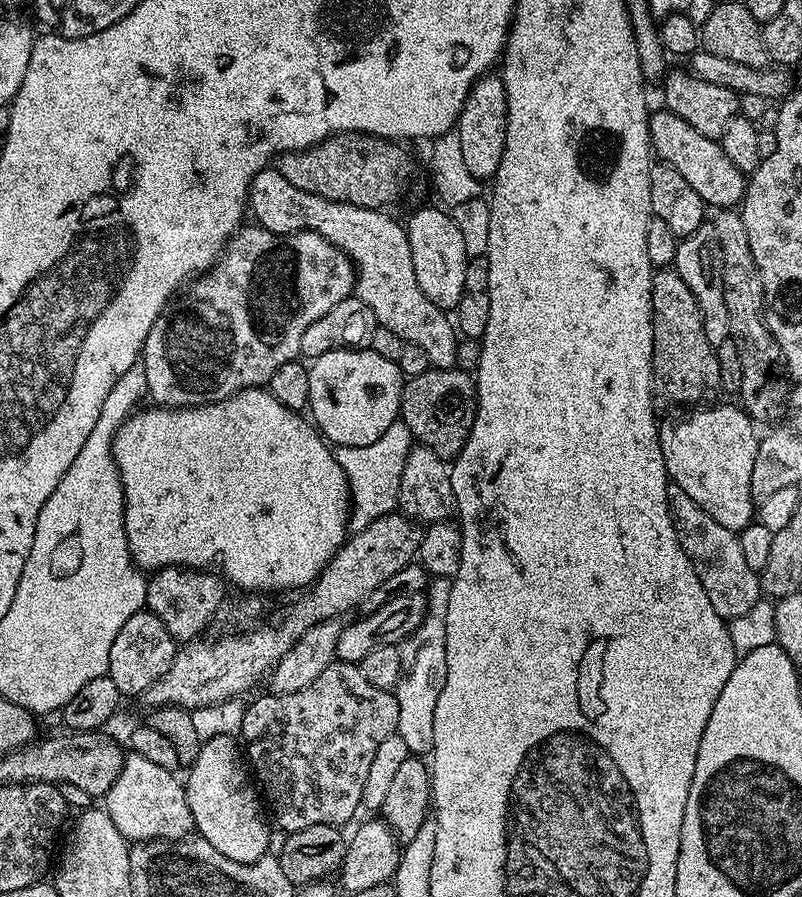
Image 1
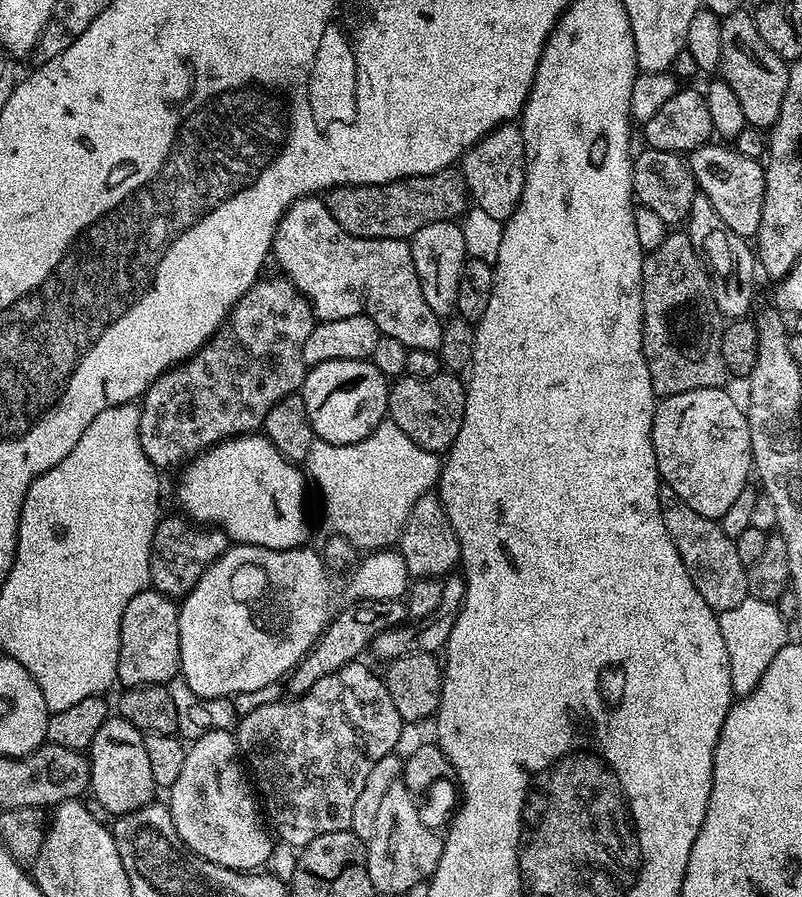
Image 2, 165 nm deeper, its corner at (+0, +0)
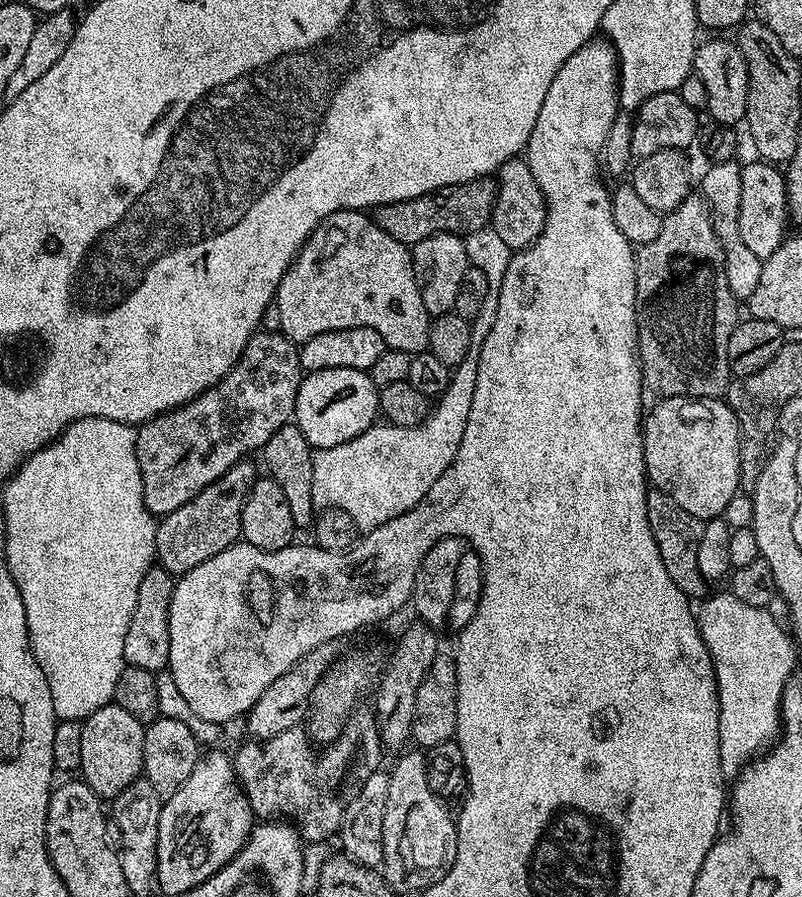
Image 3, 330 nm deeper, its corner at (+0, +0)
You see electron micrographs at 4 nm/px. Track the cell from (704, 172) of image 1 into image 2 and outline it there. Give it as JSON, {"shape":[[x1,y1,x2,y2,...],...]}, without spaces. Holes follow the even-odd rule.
{"shape":[[720,142,703,144,687,157,690,170,696,179,696,187,703,196,710,198,710,206,718,210,722,222,726,222,726,226,730,226,734,234,741,238,755,237,758,222,762,222,762,202,766,190,765,165,760,160,746,158,746,154,738,154,735,147,716,143]]}

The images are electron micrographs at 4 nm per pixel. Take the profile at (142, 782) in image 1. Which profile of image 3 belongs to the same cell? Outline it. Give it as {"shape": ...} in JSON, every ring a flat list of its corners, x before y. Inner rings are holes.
{"shape":[[114,702,94,710,83,720,79,775,98,797,114,798,126,790,126,786,141,779,144,770,144,729,145,725,140,724,134,714,126,714,126,710]]}

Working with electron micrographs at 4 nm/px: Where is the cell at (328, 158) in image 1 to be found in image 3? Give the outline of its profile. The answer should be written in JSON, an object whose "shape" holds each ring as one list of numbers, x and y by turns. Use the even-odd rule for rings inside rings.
{"shape":[[484,176,480,180,439,188,436,192,422,194,406,202,383,204,381,208,375,209,374,219,378,226,382,226,382,230,386,230,386,234,390,234,390,238,411,246,434,234,454,234,463,238,474,234,474,230,487,228,491,225,495,205,495,179]]}

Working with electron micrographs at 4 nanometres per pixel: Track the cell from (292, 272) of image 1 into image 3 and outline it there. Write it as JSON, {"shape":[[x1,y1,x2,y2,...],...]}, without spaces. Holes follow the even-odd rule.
{"shape":[[258,330,252,335,246,350,242,350,242,358,238,358,230,374,226,374,213,388,196,396,189,404,171,408,169,412,136,428,136,457,142,474,144,501,153,516,169,516,171,512,178,510,178,506,190,502,190,498,210,486,210,482,222,478,222,474,226,474,230,466,251,457,251,452,259,453,264,444,274,437,275,432,293,419,302,379,300,354,297,345,287,340,283,332,264,331]]}

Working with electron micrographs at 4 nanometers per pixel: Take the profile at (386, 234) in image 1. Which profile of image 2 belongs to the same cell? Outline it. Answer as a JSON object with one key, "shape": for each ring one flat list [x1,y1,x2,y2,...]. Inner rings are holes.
{"shape":[[315,195,302,196,295,200,286,210,286,214,280,219,280,225,276,231,276,236,272,240,271,255,276,256,276,260,280,263,280,268,285,277,292,281,292,284,299,292,304,293,312,306,312,315,317,321,333,320,334,318,354,318,355,316,368,316,378,326,381,336,389,336,390,338,398,338,398,342,402,342,410,348,418,350,430,350,436,352,442,342,442,330,444,329,441,317,434,314,434,310,430,310,430,306,426,306,426,298,422,298,422,286,418,282,418,274,414,270,414,258,412,257,412,246,407,240,371,240,370,238,358,238,354,234,350,234,346,230,342,230,342,226,338,226,338,222,334,222,334,218,330,214,327,203,323,199,317,198]]}

